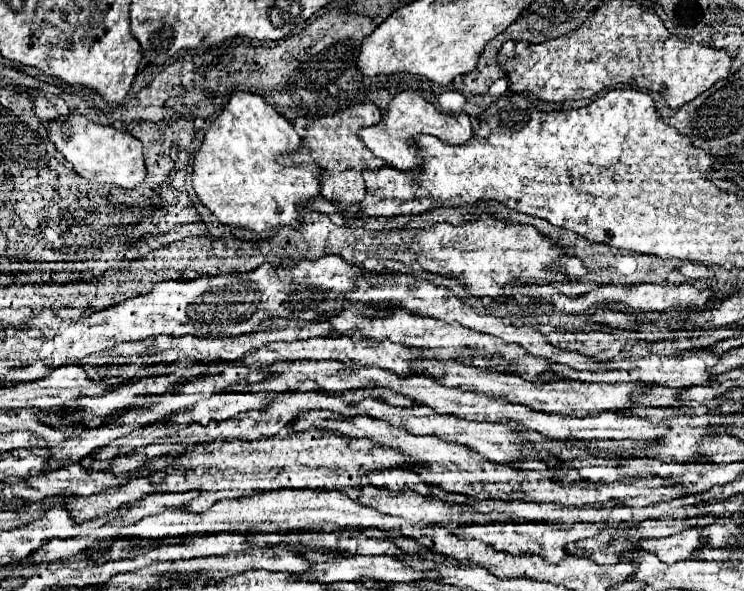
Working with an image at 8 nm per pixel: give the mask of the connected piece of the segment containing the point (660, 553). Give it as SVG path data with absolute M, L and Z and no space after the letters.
M699 527L685 529L681 533L669 535L665 539L643 539L637 541L634 546L643 551L655 553L663 563L675 563L683 559L691 559L693 551L699 547Z

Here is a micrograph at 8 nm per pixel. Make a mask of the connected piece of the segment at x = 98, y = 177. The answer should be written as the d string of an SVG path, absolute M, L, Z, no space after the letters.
M73 111L69 117L51 119L47 125L47 133L55 149L85 179L131 189L139 185L147 175L143 153L141 153L141 141L125 131L117 131L115 127L109 127L109 125L97 125L89 121L85 115Z

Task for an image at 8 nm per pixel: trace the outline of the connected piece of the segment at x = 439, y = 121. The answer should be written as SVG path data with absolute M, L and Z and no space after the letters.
M403 91L391 99L389 107L385 109L383 121L373 127L363 127L359 131L359 139L365 141L365 145L373 151L373 155L383 159L387 165L393 165L399 171L411 173L415 167L421 165L419 163L421 159L417 157L419 151L413 147L413 137L417 133L435 135L449 145L463 145L471 139L473 127L471 127L471 119L467 113L445 115L435 105L431 105L419 91Z

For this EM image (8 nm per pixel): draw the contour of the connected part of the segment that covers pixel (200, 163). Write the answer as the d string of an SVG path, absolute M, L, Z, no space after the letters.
M237 91L213 121L195 153L193 191L223 225L257 233L283 225L299 229L299 215L303 211L299 207L319 195L319 175L301 165L283 167L275 161L277 155L293 153L299 145L301 137L293 125L261 95Z

